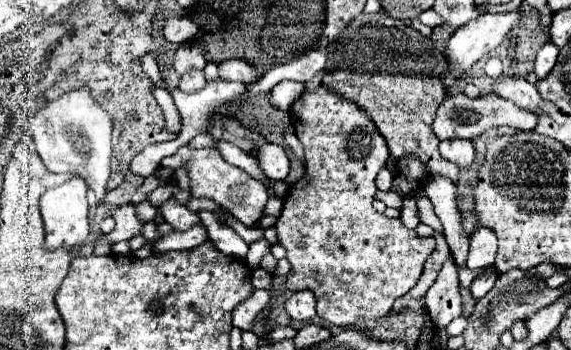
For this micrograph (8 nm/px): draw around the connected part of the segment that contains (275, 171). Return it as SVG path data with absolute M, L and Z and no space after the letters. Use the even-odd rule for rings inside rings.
M271 143L261 145L257 151L257 161L269 179L275 179L275 181L285 179L289 173L287 153L279 145L271 145Z

